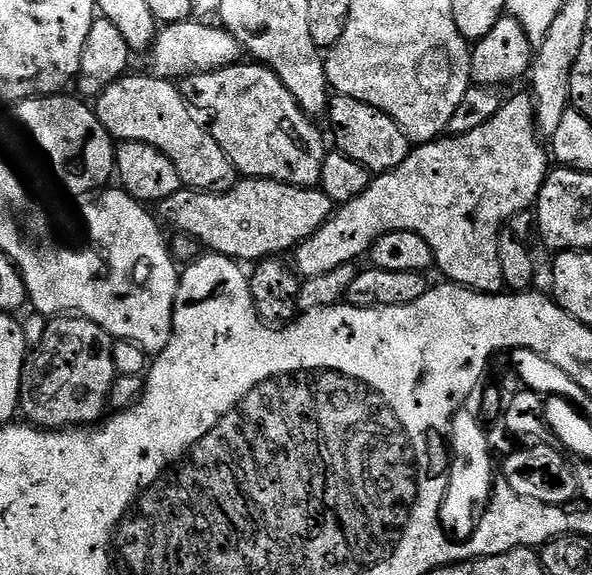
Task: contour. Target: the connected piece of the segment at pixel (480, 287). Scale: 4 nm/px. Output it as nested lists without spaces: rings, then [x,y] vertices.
[[[528,93],[517,94],[514,98],[506,97],[499,112],[495,112],[487,124],[466,134],[442,136],[435,142],[414,145],[407,160],[403,160],[403,164],[394,170],[376,175],[363,196],[340,203],[319,232],[296,247],[292,255],[294,258],[291,258],[292,265],[302,279],[323,276],[323,272],[331,272],[331,268],[339,268],[339,264],[364,259],[375,240],[387,232],[415,232],[415,236],[423,236],[423,240],[431,244],[436,269],[441,269],[449,277],[446,279],[450,283],[465,286],[479,294],[502,293],[506,289],[503,268],[499,264],[499,240],[503,224],[536,203],[550,169],[551,158],[546,143],[537,133],[532,97]]]

